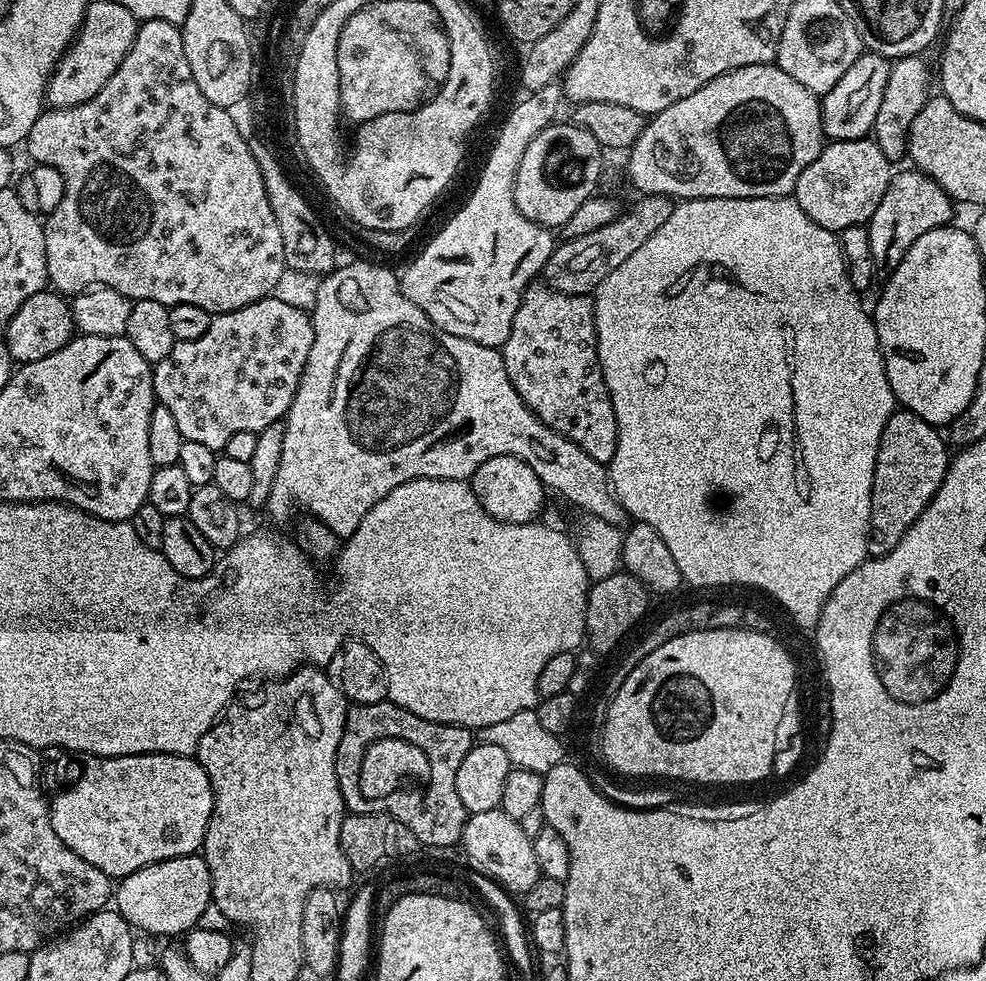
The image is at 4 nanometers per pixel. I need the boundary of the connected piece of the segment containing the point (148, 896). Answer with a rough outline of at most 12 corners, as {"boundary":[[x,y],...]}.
{"boundary":[[203,855],[123,877],[114,908],[133,929],[177,936],[212,903]]}

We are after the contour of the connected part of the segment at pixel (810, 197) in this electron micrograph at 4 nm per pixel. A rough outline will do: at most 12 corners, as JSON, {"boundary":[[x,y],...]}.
{"boundary":[[875,139],[825,143],[794,198],[839,234],[867,225],[893,175]]}

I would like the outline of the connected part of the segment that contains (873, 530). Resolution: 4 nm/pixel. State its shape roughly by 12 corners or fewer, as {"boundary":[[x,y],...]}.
{"boundary":[[918,414],[886,422],[874,466],[868,556],[926,510],[950,451]]}

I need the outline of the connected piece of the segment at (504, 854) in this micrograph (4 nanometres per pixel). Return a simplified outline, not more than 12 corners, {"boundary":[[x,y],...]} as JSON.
{"boundary":[[502,809],[469,815],[473,873],[511,894],[541,878],[532,840]]}

